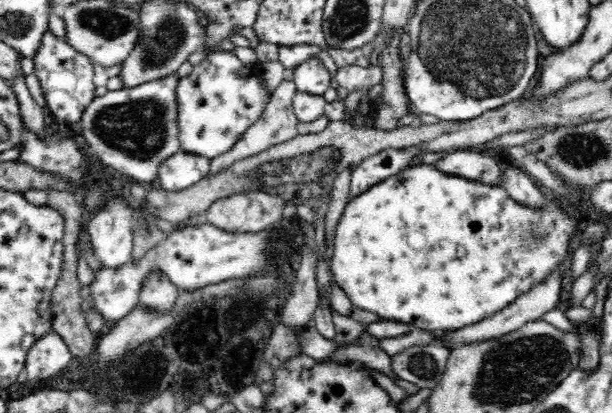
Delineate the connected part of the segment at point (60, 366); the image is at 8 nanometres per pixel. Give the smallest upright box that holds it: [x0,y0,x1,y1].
[25,327,72,380]

